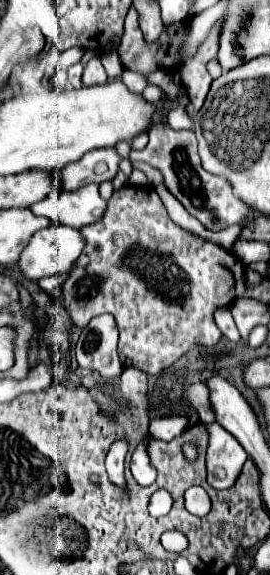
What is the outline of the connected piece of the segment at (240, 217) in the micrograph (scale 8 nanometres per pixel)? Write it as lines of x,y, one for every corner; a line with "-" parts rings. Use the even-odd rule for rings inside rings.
155,123
149,129
147,147
143,151
131,151
131,161
145,161
151,167
159,169
165,179
165,187
171,191
171,195
179,199
181,205
209,231
221,231
229,225
245,225
245,221
253,217
253,211
233,195
231,185
225,179
211,175
201,167
197,155
197,139
191,129
175,131
167,123

